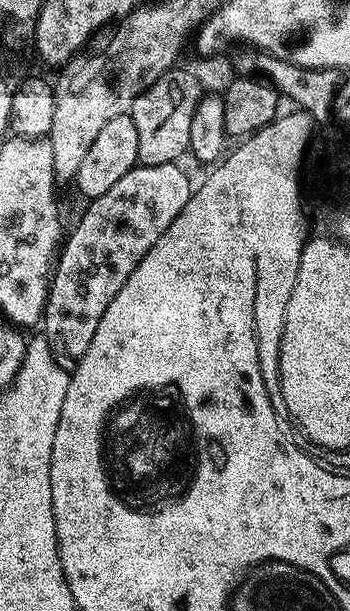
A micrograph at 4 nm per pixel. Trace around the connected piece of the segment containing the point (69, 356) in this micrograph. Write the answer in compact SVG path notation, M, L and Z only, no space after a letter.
M178 163L172 165L138 165L130 169L128 175L124 175L124 179L120 179L120 183L116 183L116 187L112 187L112 191L104 191L104 195L93 198L87 204L90 206L87 207L86 214L79 219L78 226L70 233L70 238L67 241L65 238L64 244L60 249L60 256L56 261L56 268L48 281L46 307L44 310L44 326L46 325L44 336L48 347L52 347L52 355L57 361L76 363L82 358L84 351L88 351L88 347L92 343L92 335L96 335L96 327L100 327L100 319L104 319L104 311L108 311L108 303L112 303L112 299L118 294L120 287L124 287L124 283L132 275L132 271L136 271L140 259L144 259L144 255L148 255L148 251L152 251L156 239L160 239L160 235L164 235L164 231L168 231L168 227L172 227L172 219L176 219L176 215L180 215L180 211L184 211L184 207L188 203L192 192L192 184L190 185L189 175L180 166L181 164Z

